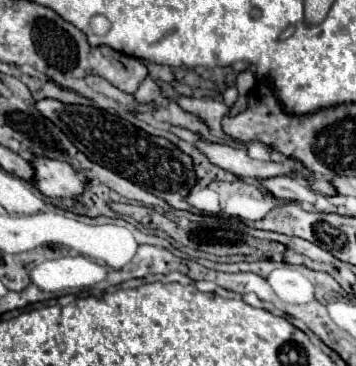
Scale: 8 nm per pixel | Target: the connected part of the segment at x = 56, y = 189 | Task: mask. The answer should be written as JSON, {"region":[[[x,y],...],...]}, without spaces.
{"region":[[[35,156],[31,160],[31,166],[35,170],[33,186],[49,198],[75,200],[85,188],[85,182],[77,178],[73,168],[61,160]]]}

